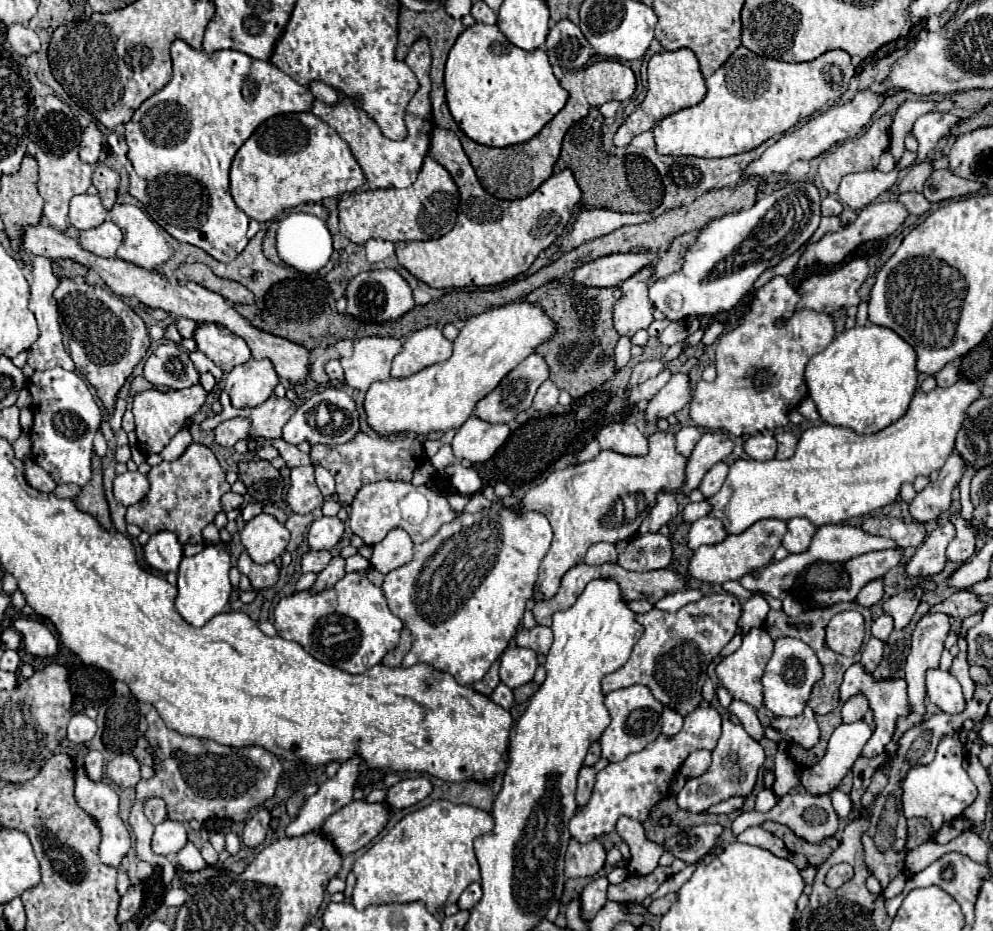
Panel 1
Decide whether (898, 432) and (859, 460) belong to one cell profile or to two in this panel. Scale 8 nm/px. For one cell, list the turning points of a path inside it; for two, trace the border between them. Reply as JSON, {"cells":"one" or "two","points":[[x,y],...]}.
{"cells":"one","points":[[880,445]]}

